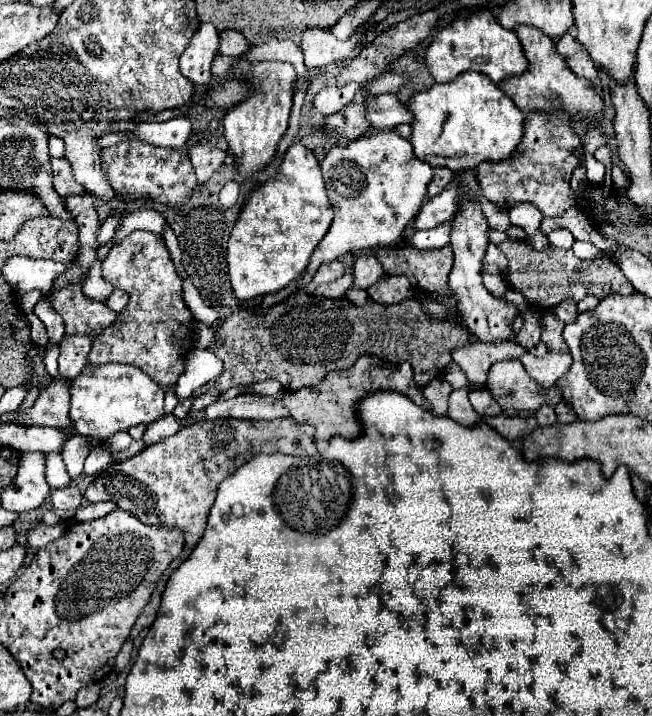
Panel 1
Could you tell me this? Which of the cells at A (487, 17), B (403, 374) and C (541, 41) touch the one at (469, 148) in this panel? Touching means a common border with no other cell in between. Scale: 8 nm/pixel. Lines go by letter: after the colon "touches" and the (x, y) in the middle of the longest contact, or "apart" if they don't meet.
A: touches (470, 70)
B: apart
C: touches (511, 99)

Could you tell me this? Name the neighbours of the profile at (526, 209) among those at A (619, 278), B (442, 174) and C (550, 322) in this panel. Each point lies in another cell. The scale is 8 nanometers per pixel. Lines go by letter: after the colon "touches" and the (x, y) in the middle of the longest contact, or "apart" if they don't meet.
A: touches (530, 244)
B: apart
C: apart

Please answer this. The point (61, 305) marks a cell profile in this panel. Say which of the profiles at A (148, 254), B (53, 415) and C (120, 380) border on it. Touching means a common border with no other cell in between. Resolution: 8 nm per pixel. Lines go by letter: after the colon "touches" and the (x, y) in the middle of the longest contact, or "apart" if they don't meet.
A: touches (107, 327)
B: apart
C: apart

